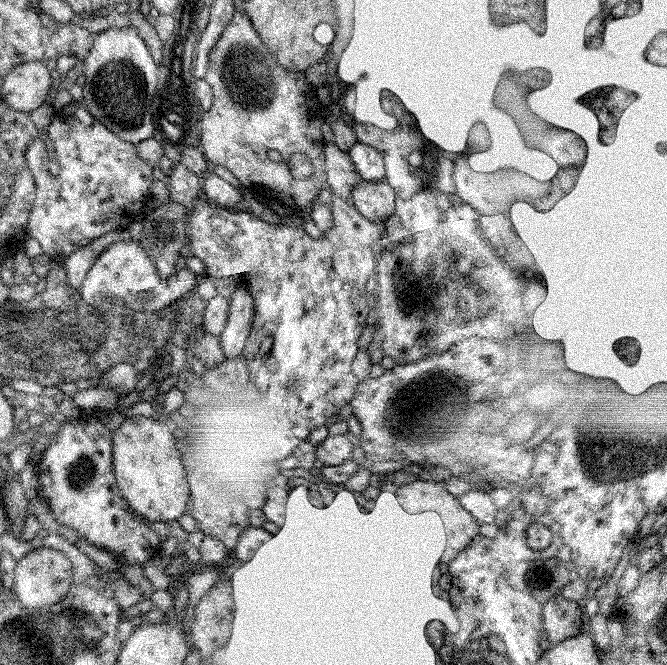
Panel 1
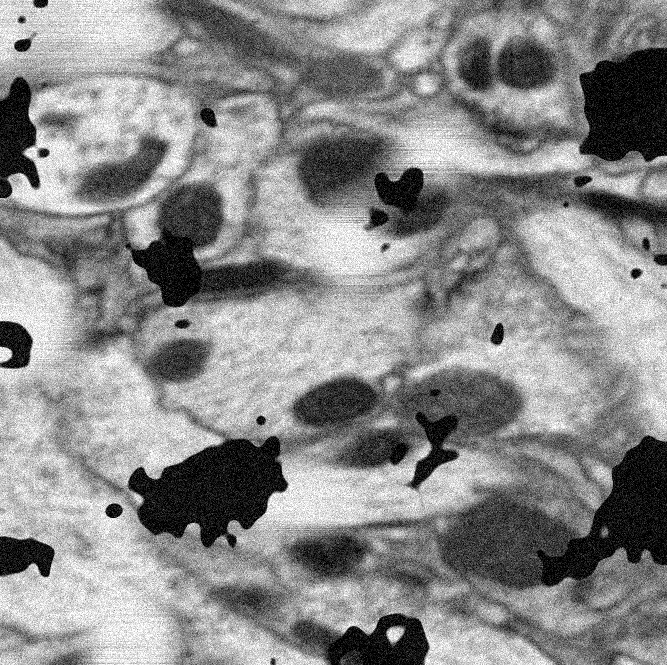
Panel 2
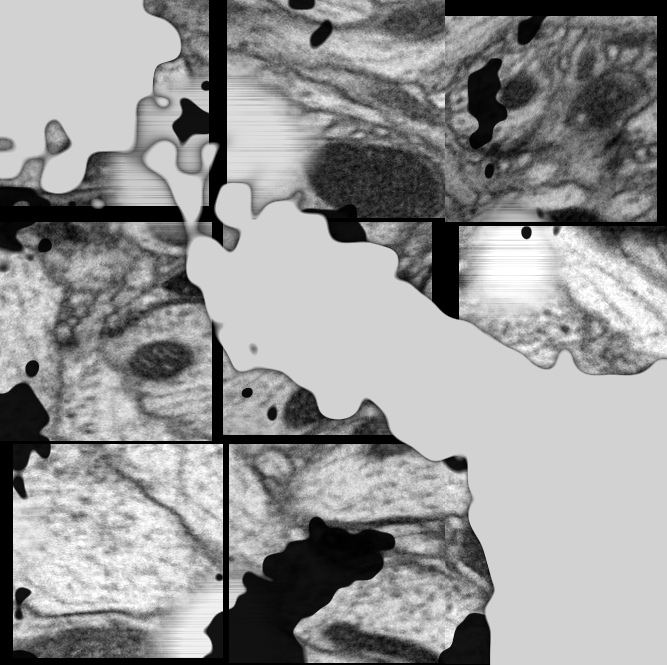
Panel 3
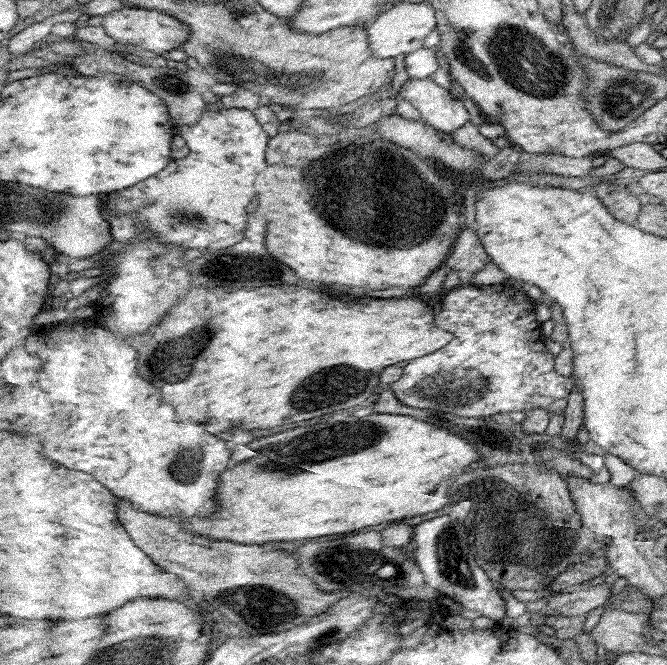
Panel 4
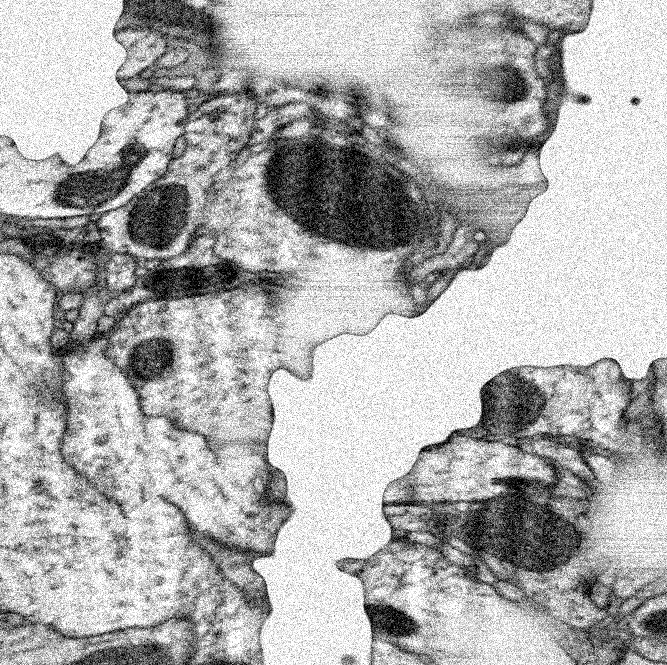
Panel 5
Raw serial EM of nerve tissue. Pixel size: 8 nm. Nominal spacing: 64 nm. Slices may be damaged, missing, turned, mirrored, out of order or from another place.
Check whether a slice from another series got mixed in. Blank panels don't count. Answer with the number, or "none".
1

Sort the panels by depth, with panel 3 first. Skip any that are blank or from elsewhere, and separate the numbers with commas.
3, 5, 2, 4

